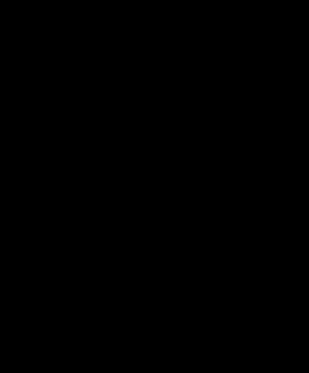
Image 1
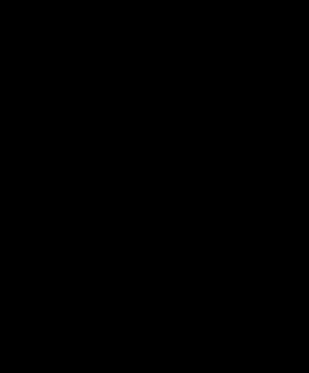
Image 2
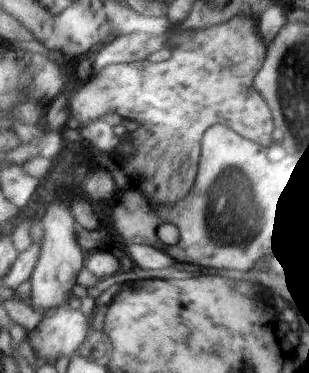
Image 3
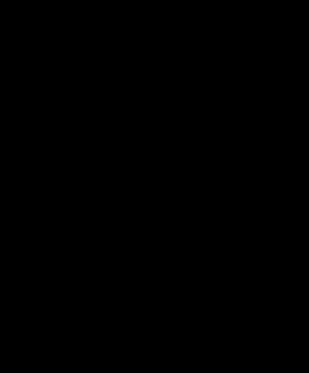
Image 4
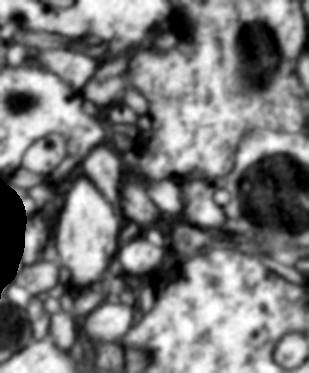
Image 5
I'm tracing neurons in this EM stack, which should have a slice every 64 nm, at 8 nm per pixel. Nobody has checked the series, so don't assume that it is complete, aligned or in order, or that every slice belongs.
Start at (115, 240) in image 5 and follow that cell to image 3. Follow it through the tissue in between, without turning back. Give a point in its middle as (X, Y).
(60, 263)

